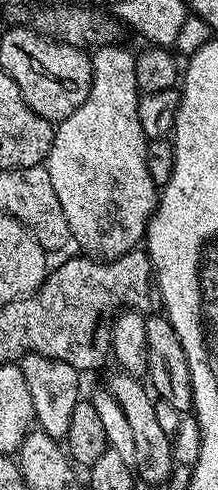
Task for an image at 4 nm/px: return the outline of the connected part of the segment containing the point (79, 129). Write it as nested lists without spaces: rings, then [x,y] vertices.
[[[107,44],[104,48],[96,47],[90,53],[91,58],[91,89],[89,90],[89,98],[81,106],[77,106],[77,110],[73,110],[73,114],[69,114],[69,118],[58,121],[55,137],[53,138],[53,146],[47,155],[45,166],[49,170],[49,178],[53,181],[53,190],[57,194],[57,202],[61,202],[61,210],[65,210],[65,222],[69,222],[69,230],[71,231],[71,239],[77,245],[80,244],[82,251],[87,254],[94,254],[99,258],[114,258],[123,256],[127,252],[134,252],[144,243],[147,235],[147,224],[151,221],[151,216],[155,212],[157,203],[157,185],[151,176],[151,171],[147,165],[147,142],[148,138],[141,130],[141,118],[137,118],[137,106],[139,105],[139,97],[141,95],[137,86],[137,74],[135,73],[135,57],[134,51],[130,52],[127,48],[118,48],[115,44]]]

